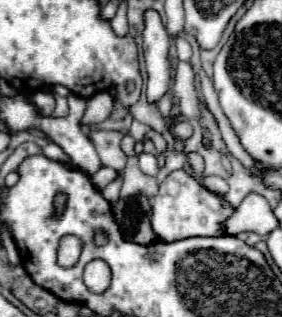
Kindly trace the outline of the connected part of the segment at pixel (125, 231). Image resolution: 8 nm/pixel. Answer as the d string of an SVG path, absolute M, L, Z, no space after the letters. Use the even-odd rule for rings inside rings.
M144 194L120 198L118 202L114 202L112 210L124 238L138 244L150 244L156 240L150 224L150 208L152 204Z

